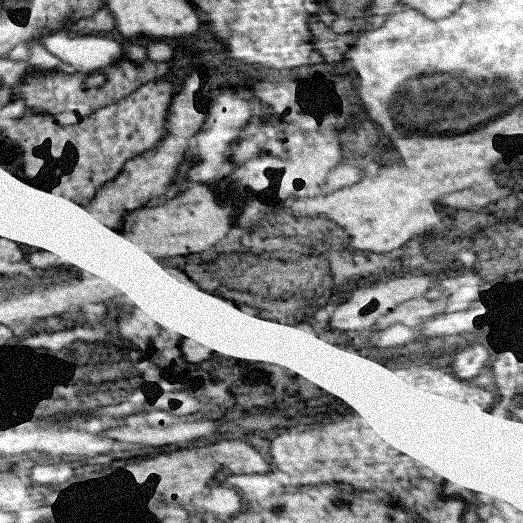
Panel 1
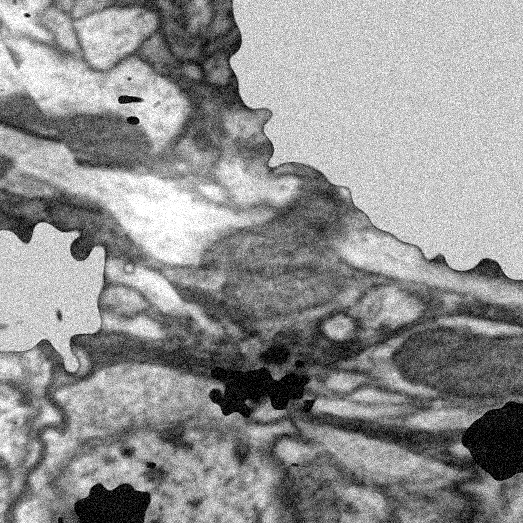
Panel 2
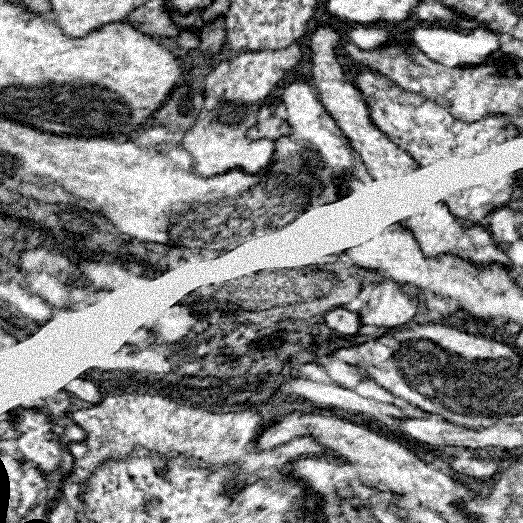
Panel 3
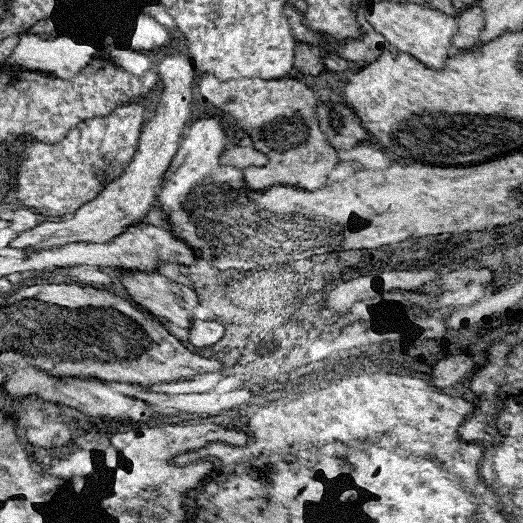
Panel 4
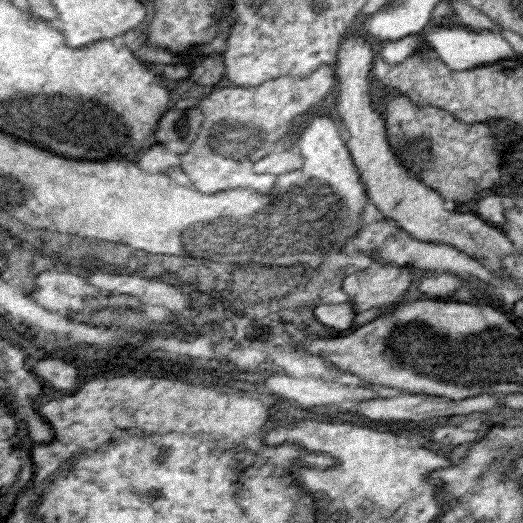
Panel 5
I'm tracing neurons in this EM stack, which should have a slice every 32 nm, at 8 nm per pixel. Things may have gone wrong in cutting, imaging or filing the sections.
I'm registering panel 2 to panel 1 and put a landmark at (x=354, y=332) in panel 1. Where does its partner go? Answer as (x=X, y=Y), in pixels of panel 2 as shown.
(x=183, y=321)

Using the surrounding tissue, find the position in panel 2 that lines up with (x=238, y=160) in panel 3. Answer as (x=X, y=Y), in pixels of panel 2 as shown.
(x=266, y=192)

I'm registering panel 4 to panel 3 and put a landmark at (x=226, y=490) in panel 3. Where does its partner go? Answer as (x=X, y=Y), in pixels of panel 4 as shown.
(x=271, y=478)

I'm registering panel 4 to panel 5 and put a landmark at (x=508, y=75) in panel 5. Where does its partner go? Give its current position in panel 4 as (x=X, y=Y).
(x=13, y=83)

